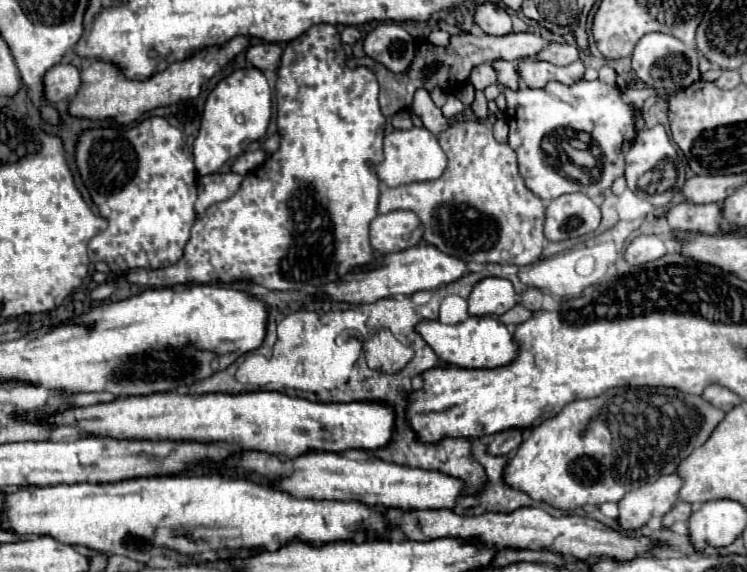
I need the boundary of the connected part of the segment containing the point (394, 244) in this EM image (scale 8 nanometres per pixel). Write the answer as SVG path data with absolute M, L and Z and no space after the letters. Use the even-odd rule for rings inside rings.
M396 210L370 222L370 246L380 254L392 254L416 246L422 240L422 224L412 212Z

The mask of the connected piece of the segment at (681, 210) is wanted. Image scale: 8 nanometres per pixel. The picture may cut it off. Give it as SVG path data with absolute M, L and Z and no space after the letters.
M682 202L668 210L666 220L678 230L698 230L704 234L720 232L720 206L718 204L690 204Z

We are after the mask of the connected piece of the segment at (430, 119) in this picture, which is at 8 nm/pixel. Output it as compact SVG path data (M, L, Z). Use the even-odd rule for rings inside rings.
M424 88L416 90L410 112L414 112L432 134L440 134L442 130L448 128L448 120L442 116L440 108L436 108L432 98L428 96L428 90L424 90Z

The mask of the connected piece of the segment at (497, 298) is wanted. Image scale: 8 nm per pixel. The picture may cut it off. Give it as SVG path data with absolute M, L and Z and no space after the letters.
M486 276L474 284L468 296L468 312L472 316L500 316L516 304L516 292L506 278Z

